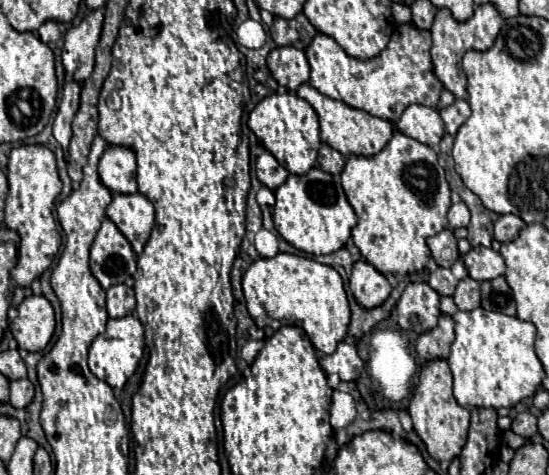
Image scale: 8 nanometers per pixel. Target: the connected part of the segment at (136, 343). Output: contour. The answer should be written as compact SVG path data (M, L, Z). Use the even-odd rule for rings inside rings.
M125 315L119 319L109 319L107 329L103 333L103 341L93 341L89 347L89 369L91 373L109 383L111 387L123 387L125 381L135 373L139 359L143 355L143 325L135 315Z

